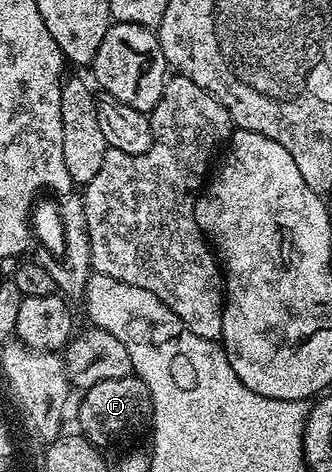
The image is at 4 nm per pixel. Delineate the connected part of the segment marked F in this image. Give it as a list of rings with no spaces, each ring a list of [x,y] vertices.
[[[135,375],[119,379],[103,379],[103,383],[95,383],[80,396],[81,406],[77,409],[77,421],[81,424],[80,432],[92,445],[98,447],[127,440],[144,425],[146,428],[153,415],[151,391],[147,391],[147,383],[143,383],[143,379]]]

